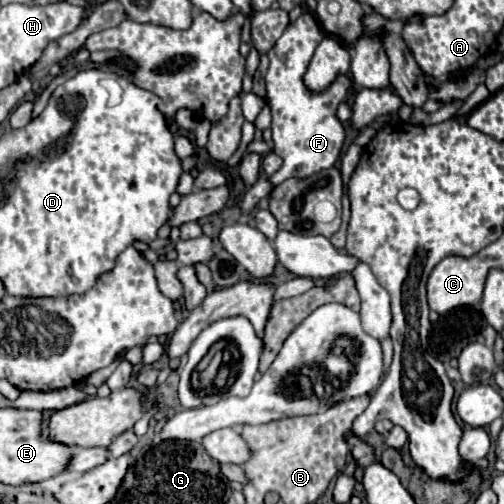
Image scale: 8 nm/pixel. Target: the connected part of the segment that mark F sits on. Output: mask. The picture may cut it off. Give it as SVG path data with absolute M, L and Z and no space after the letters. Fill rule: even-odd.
M306 10L296 22L288 24L284 34L268 52L270 66L264 76L268 90L266 104L272 112L274 152L284 160L280 170L270 176L272 184L280 184L288 178L308 178L320 170L332 168L340 158L346 130L338 120L336 110L338 104L346 100L352 80L348 76L338 76L324 92L308 92L308 88L304 88L304 68L308 68L308 60L312 60L312 52L322 38L324 30L320 22L310 10Z

